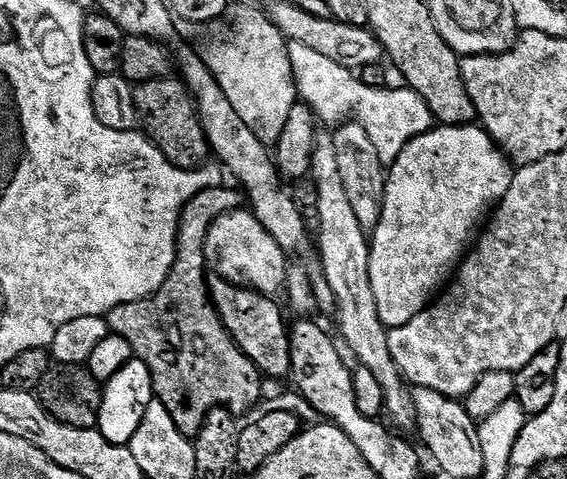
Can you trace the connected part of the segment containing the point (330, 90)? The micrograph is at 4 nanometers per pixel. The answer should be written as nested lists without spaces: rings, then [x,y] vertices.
[[[289,42],[289,58],[291,71],[297,84],[297,96],[304,104],[313,108],[318,122],[333,127],[350,118],[357,121],[367,131],[371,143],[375,143],[375,151],[379,151],[379,159],[386,167],[393,165],[395,159],[419,135],[428,133],[435,122],[427,103],[414,89],[376,89],[373,85],[364,85],[358,74],[347,67],[339,67],[332,59],[319,55],[312,47],[304,43]]]

